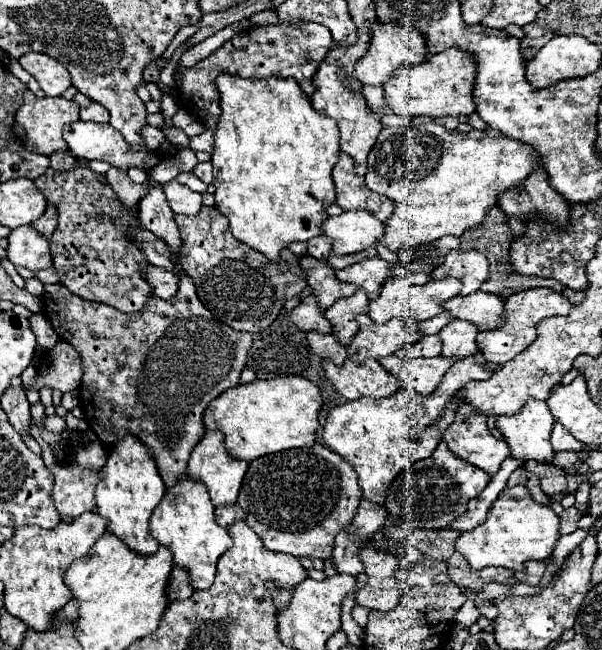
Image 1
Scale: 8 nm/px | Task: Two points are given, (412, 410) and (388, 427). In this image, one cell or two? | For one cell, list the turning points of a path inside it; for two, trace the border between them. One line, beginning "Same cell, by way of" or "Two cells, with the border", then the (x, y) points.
Same cell, by way of (407, 411)

